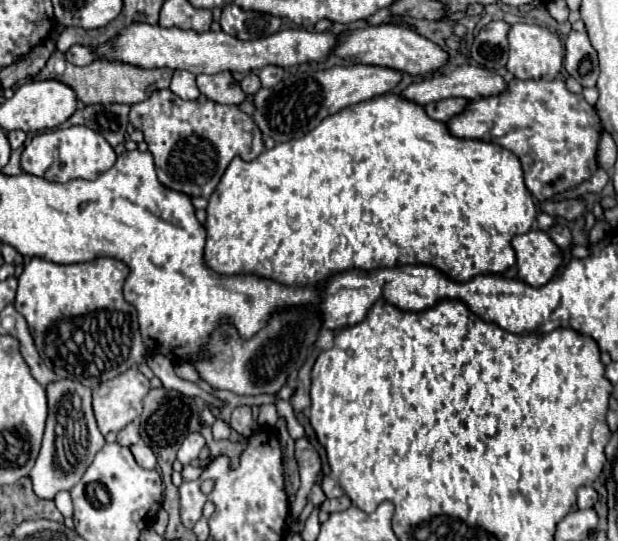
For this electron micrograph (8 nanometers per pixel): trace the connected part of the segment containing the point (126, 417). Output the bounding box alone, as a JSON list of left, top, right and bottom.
[93,369,151,435]

